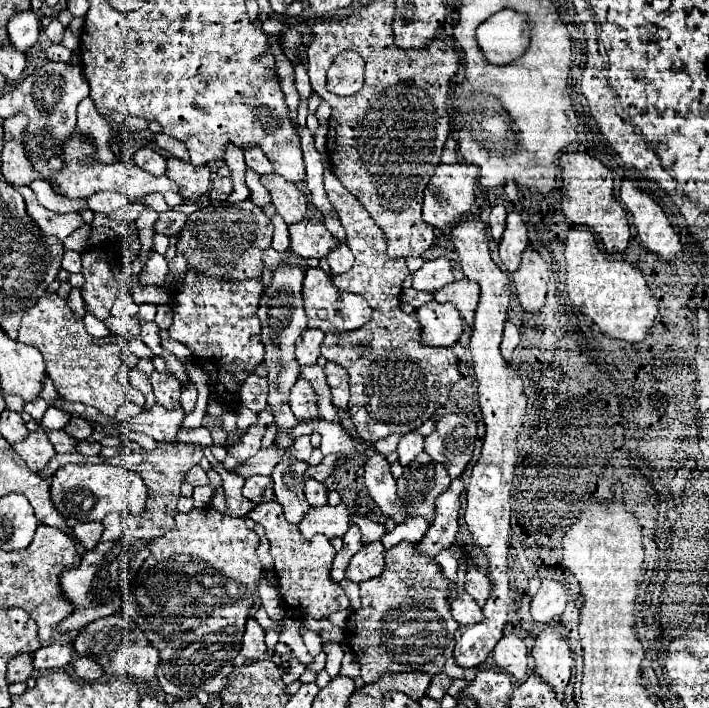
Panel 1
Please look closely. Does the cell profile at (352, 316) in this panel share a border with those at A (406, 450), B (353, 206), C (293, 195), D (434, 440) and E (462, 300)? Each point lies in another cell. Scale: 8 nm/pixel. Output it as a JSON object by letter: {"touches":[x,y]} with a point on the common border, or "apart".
{"A":"apart","B":{"touches":[359,295]},"C":"apart","D":"apart","E":"apart"}

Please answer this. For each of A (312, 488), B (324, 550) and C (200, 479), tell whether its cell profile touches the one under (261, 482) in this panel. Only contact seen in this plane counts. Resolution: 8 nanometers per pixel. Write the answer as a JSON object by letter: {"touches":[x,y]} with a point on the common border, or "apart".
{"A":"apart","B":{"touches":[265,502]},"C":"apart"}

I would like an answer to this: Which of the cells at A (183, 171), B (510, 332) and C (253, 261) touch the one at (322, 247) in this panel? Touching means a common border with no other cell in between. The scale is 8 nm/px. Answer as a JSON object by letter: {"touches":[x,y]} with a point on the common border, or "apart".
{"A":"apart","B":"apart","C":"apart"}

